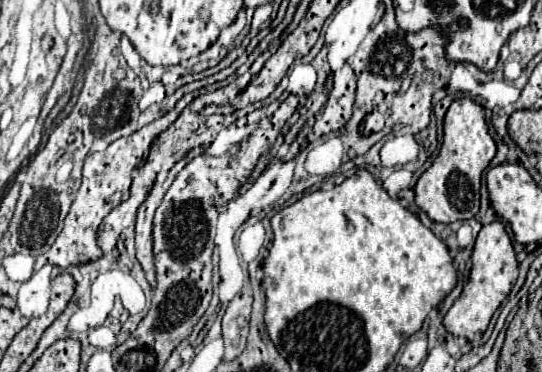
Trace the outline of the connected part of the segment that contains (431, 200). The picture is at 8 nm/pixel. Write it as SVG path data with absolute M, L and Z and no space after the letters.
M470 97L452 101L444 115L444 139L438 157L420 175L414 193L416 205L436 223L452 223L472 219L480 207L480 179L496 155L496 143L488 133L484 109Z

